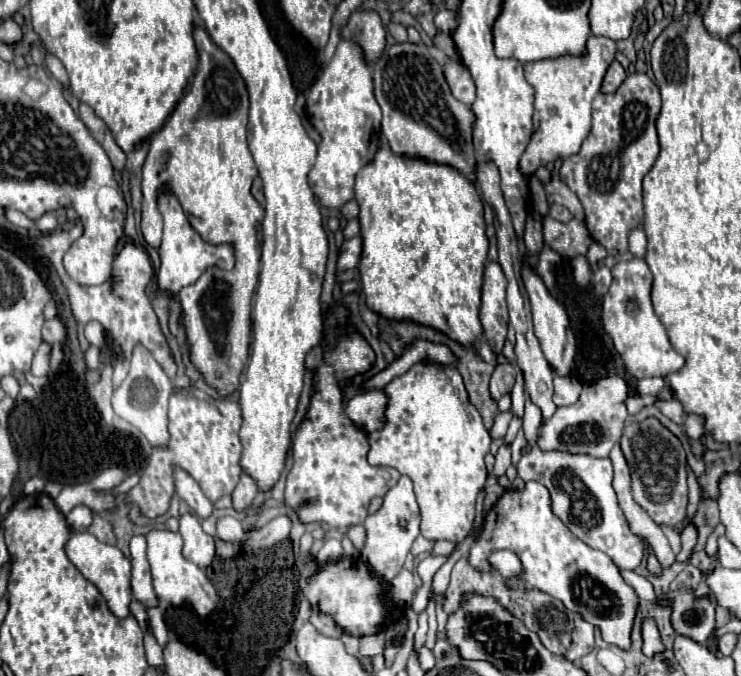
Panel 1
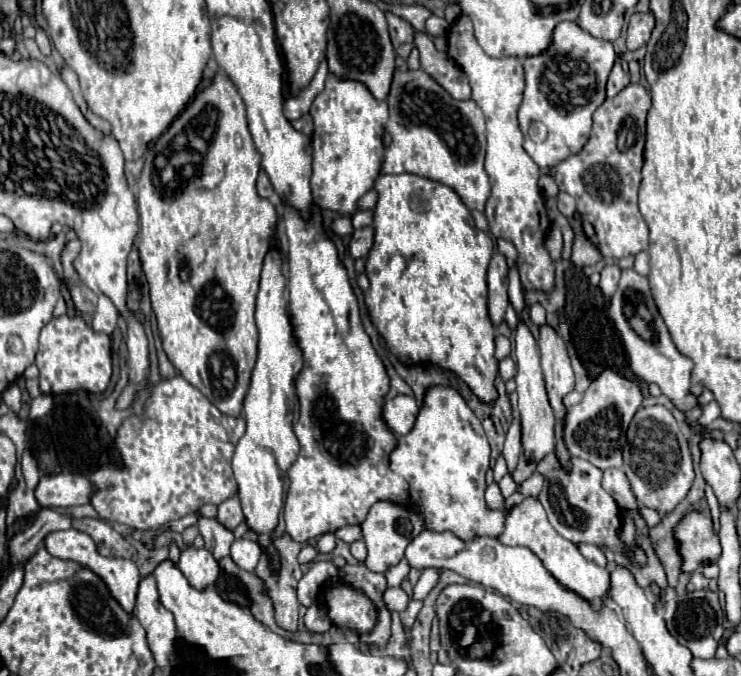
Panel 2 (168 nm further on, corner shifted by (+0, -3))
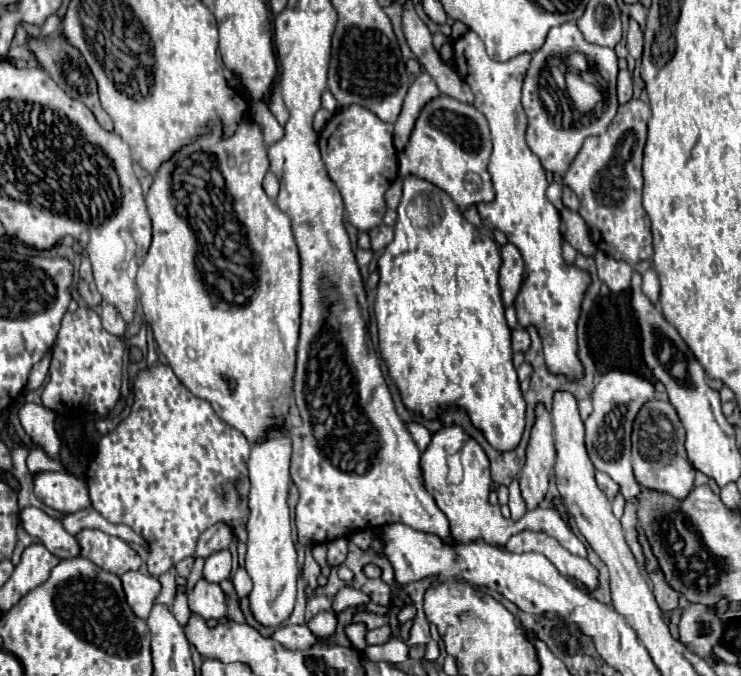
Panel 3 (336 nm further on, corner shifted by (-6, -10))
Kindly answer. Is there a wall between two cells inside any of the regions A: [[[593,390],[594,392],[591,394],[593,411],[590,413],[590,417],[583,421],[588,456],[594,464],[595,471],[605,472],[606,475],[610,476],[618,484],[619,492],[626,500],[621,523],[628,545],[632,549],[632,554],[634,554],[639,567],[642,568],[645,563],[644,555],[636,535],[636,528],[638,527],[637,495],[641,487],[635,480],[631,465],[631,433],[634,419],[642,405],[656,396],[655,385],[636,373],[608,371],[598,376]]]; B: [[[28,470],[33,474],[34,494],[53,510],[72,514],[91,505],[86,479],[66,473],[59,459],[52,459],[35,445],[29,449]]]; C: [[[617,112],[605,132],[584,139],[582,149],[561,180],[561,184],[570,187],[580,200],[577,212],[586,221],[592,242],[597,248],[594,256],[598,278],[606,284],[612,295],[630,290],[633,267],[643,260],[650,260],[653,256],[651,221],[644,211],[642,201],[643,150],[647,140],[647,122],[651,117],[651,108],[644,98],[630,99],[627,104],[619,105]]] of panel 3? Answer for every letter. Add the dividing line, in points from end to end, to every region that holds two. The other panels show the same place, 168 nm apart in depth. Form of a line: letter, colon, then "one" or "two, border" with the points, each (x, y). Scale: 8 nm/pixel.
A: one
B: two, border (65, 473), (44, 470), (37, 471), (33, 475)
C: two, border (597, 251), (601, 250), (616, 259), (622, 259), (632, 267)

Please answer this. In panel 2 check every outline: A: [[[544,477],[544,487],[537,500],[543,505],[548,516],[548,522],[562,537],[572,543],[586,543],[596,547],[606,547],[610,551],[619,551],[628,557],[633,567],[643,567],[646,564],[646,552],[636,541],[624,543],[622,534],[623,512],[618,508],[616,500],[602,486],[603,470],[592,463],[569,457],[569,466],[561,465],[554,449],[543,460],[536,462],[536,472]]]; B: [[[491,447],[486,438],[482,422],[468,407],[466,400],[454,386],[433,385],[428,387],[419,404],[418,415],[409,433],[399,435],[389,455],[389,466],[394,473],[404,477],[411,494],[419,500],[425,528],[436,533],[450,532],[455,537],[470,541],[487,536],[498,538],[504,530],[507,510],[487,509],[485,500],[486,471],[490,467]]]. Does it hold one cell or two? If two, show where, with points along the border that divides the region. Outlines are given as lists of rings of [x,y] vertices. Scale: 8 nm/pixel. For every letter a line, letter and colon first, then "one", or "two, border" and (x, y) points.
A: one
B: one

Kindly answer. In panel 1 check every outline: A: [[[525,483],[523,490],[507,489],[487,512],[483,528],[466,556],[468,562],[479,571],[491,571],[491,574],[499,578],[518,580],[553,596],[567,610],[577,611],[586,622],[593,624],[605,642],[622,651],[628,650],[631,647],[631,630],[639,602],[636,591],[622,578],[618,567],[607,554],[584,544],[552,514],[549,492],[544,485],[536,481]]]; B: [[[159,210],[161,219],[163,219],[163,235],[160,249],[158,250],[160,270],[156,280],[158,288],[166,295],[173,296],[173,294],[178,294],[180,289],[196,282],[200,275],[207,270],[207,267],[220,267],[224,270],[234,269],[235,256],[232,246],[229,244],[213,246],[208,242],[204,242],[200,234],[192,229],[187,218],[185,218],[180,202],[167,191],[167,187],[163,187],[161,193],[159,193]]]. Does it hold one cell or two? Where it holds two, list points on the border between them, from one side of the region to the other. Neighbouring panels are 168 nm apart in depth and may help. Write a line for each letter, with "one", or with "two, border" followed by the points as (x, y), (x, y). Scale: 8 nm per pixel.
A: two, border (490, 570), (487, 557), (496, 549), (511, 549), (521, 561), (522, 566), (518, 579)
B: one

